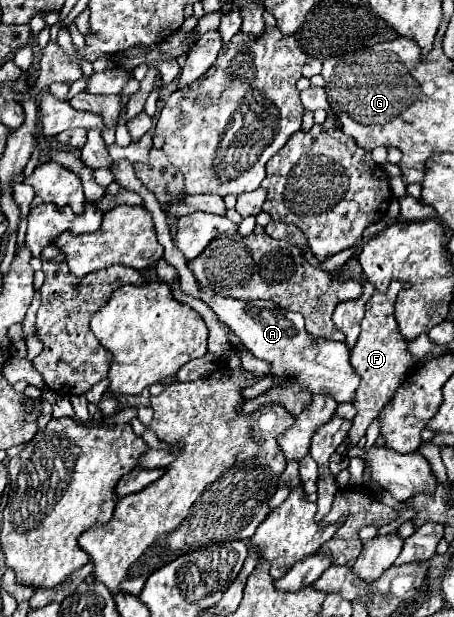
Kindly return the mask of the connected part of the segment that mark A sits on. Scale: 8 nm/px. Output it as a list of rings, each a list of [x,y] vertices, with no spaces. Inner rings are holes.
[[[205,289],[201,293],[201,301],[205,301],[215,311],[215,315],[235,331],[235,335],[255,357],[271,363],[275,375],[289,373],[293,379],[303,379],[303,389],[311,393],[329,395],[337,403],[353,403],[353,391],[359,385],[359,377],[349,363],[349,347],[345,343],[323,341],[319,337],[315,339],[311,333],[307,333],[299,313],[285,311],[273,301],[257,299],[253,303],[241,303],[237,299],[215,297],[213,291]],[[315,343],[319,343],[319,349],[313,347]]]

